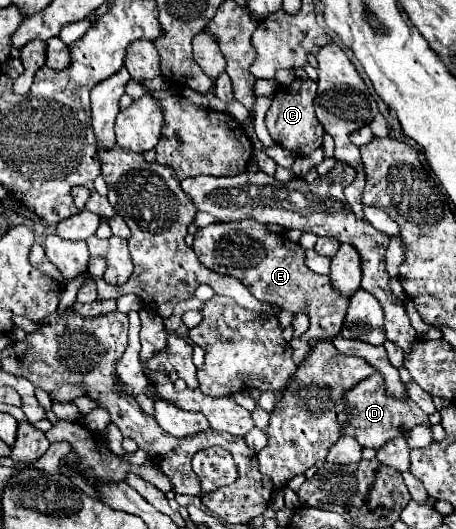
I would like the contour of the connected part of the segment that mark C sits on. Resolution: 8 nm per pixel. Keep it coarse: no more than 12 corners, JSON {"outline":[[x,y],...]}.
{"outline":[[296,77],[266,113],[274,143],[310,155],[324,143],[316,81]]}

